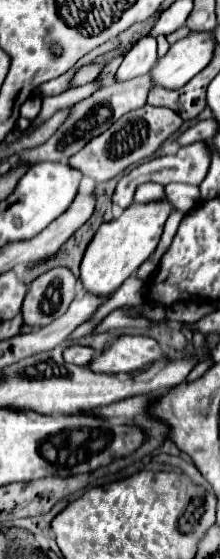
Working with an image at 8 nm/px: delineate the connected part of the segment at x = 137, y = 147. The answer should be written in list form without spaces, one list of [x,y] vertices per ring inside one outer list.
[[[145,105],[141,109],[125,113],[107,131],[103,131],[95,139],[91,139],[79,153],[75,153],[69,159],[69,165],[73,169],[79,169],[83,175],[91,177],[95,183],[109,181],[115,175],[123,173],[127,167],[151,157],[161,147],[161,143],[167,141],[181,125],[183,125],[183,119],[175,111],[171,111],[167,107]]]

